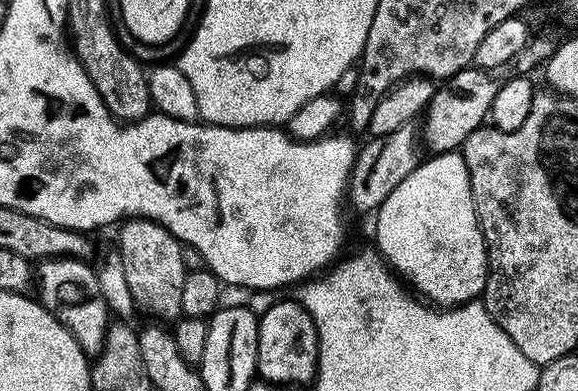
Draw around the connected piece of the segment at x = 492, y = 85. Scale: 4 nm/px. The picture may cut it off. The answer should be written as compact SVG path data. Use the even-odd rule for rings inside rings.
M470 67L459 71L454 77L448 78L444 83L438 84L433 90L433 98L428 107L425 108L423 114L423 122L425 121L425 129L423 125L423 145L430 150L430 154L452 153L460 150L465 144L465 140L469 138L476 129L482 128L486 124L489 112L491 111L491 103L495 103L495 91L497 90L499 81L490 70L478 69Z

